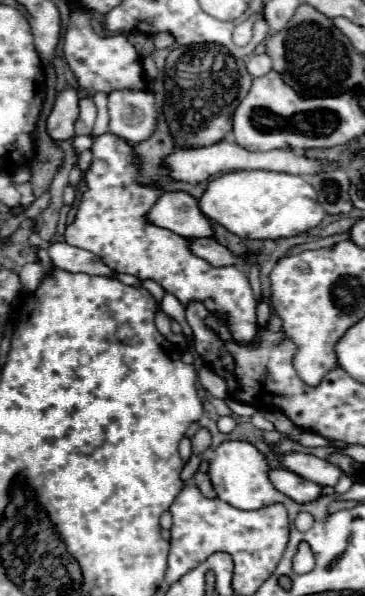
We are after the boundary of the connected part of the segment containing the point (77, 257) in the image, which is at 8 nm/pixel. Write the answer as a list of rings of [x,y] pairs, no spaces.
[[[53,242],[47,252],[53,260],[53,266],[63,268],[67,272],[83,272],[91,276],[115,278],[115,272],[111,268],[107,268],[93,252],[87,252],[83,248],[75,248],[67,242]]]

